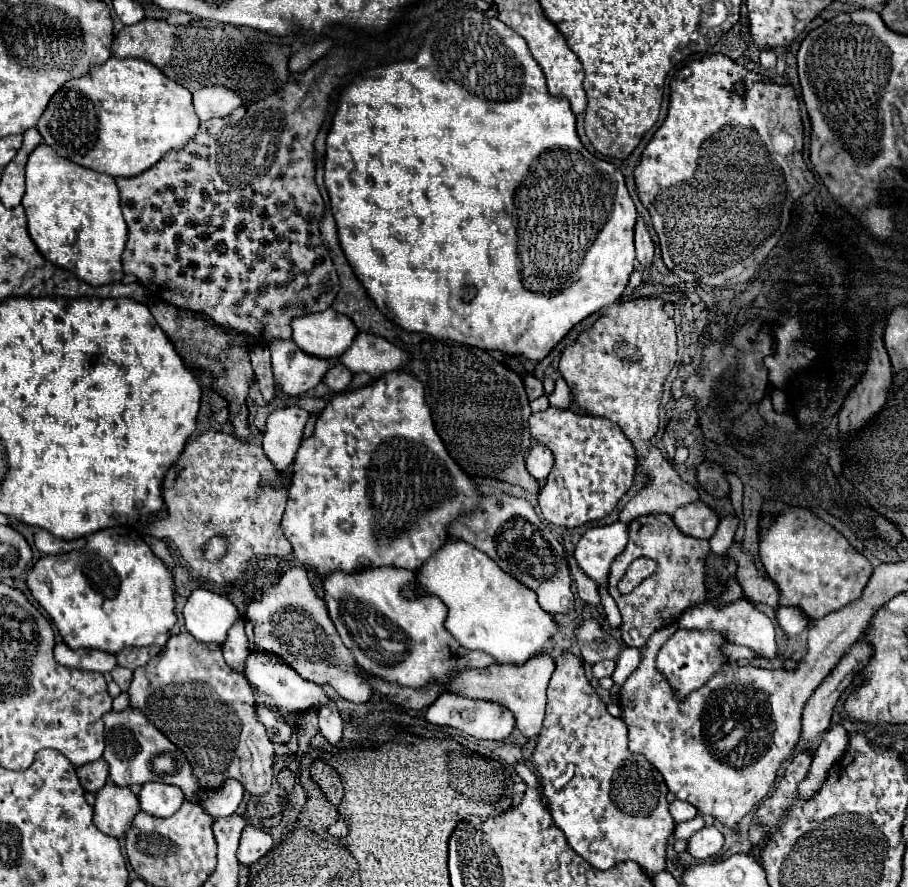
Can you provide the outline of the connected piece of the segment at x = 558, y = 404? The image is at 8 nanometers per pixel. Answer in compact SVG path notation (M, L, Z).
M558 378L556 380L556 386L554 386L554 390L552 390L552 394L548 394L548 402L550 402L550 406L554 406L554 408L570 408L570 404L572 404L572 394L570 394L570 388L568 388L568 384L562 380L562 378Z

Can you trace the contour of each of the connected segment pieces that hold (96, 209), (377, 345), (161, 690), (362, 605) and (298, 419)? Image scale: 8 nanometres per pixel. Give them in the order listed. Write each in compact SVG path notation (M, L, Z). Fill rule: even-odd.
M40 144L30 154L26 164L26 194L22 206L26 208L26 216L28 216L28 232L34 244L38 246L40 254L48 262L72 272L74 276L78 276L90 286L114 284L124 278L120 258L128 240L128 228L122 216L120 194L114 178L102 176L100 172L82 168L66 158L60 158L50 146Z
M360 332L340 360L352 372L368 372L372 378L378 378L390 370L408 366L410 354L382 336Z
M188 632L172 636L166 648L154 656L148 664L134 670L130 684L130 708L138 708L146 718L172 740L188 758L194 768L194 776L202 780L202 788L214 790L228 778L236 778L252 796L264 796L272 788L272 764L274 746L270 744L266 726L258 720L254 710L254 692L244 676L236 674L224 660L218 644L202 644Z
M368 568L366 572L354 572L354 574L334 572L334 576L326 576L326 580L322 582L322 596L326 600L330 620L334 622L344 646L350 648L350 652L354 654L356 664L364 672L380 680L386 680L386 684L390 686L414 688L414 690L430 688L432 684L448 686L458 672L470 668L484 668L492 664L494 658L482 652L462 648L454 640L454 636L450 636L450 632L444 626L448 614L446 604L438 596L420 590L416 580L418 578L414 572L402 568ZM406 590L416 596L404 596Z
M280 408L268 416L262 448L278 470L290 470L304 438L306 420L308 412L302 408Z

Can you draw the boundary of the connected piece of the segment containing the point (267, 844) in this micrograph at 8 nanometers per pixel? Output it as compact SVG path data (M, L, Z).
M246 824L240 836L240 846L238 846L238 860L246 866L252 862L260 860L268 850L272 848L272 836L264 832L262 828L256 828L254 824Z

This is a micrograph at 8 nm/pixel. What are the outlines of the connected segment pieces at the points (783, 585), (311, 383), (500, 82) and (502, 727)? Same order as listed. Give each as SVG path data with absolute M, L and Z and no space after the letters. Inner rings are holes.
M790 508L776 514L776 522L760 536L760 564L778 584L780 604L796 606L812 620L824 618L858 600L872 576L868 558L806 508Z
M274 340L268 348L272 352L274 380L278 382L280 390L290 396L300 396L316 388L326 372L340 364L338 358L326 360L306 356L306 352L302 352L292 340Z
M458 10L440 18L426 32L412 60L376 66L368 74L358 74L344 88L326 136L324 184L346 260L376 306L406 332L424 332L460 344L542 360L582 318L616 302L634 270L634 226L638 222L638 210L628 194L622 172L612 162L596 158L582 146L568 100L548 94L544 72L532 58L524 38L498 18L488 18L478 10Z
M456 692L440 694L436 698L436 702L430 704L430 708L426 710L426 720L432 724L440 724L440 726L460 728L480 740L504 740L510 736L510 732L514 728L514 716L508 708L502 708L500 704L494 704L488 700L470 700Z

